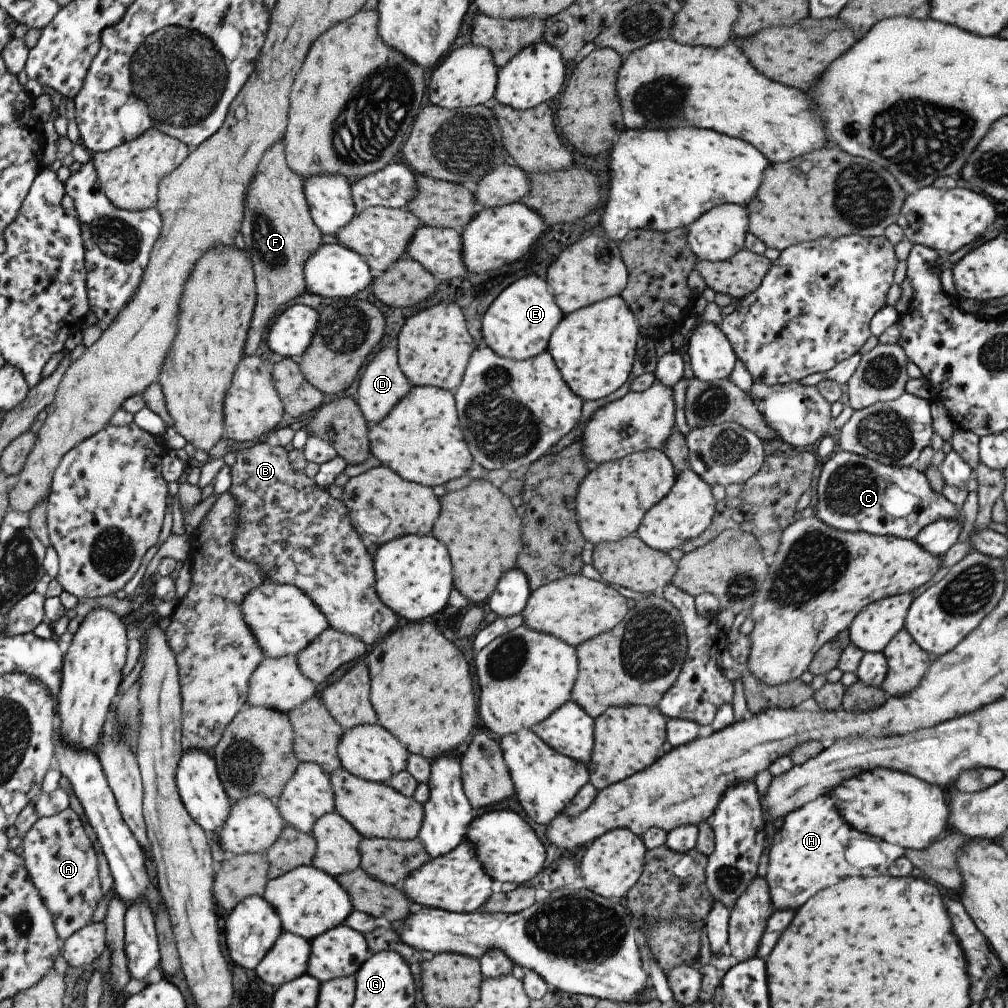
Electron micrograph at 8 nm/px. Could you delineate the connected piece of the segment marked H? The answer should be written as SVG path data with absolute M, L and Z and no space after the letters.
M830 794L821 795L815 800L806 802L797 810L787 813L783 817L783 823L778 827L770 840L770 847L767 852L767 867L765 882L768 884L770 901L775 911L785 909L796 910L813 896L817 891L835 884L845 877L877 876L877 872L885 872L893 858L900 857L904 849L900 846L883 842L883 840L869 836L868 834L856 831L851 828L838 813L838 800L833 802Z

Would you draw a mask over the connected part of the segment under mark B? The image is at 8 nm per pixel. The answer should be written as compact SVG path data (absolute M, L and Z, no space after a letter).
M265 440L264 442L253 444L249 448L240 449L235 454L234 463L230 466L230 484L226 490L239 506L239 520L236 524L236 531L232 534L232 550L244 561L255 563L264 576L268 576L269 581L279 583L280 585L291 585L304 592L325 617L329 628L346 635L354 636L356 639L364 642L367 649L371 648L371 644L377 644L383 636L387 636L388 632L391 632L395 626L398 626L399 618L379 600L375 592L372 556L367 552L366 546L362 543L361 536L355 532L355 529L349 522L345 505L339 499L334 499L327 489L317 486L317 483L313 479L310 479L303 471L296 471L288 461L288 453L285 452L282 446L269 443L268 440Z

